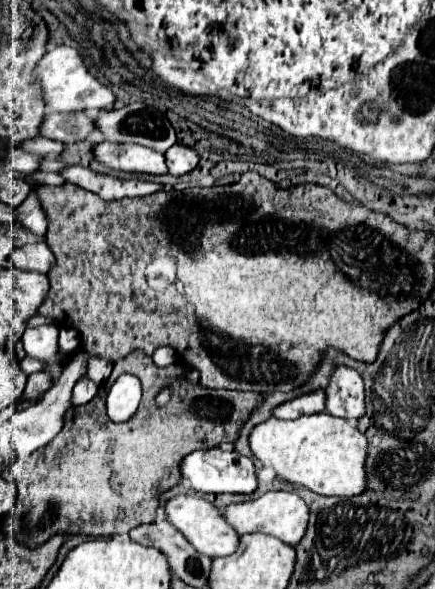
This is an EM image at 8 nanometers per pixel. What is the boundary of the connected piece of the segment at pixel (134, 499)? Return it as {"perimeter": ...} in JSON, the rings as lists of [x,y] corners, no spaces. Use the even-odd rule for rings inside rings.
{"perimeter":[[[134,351],[114,363],[112,375],[98,387],[90,403],[66,411],[68,435],[64,439],[58,435],[52,447],[46,445],[34,453],[34,459],[40,459],[40,467],[48,469],[48,481],[44,479],[44,525],[40,523],[44,533],[34,531],[34,543],[24,543],[24,547],[34,549],[58,533],[112,537],[124,535],[136,525],[152,523],[158,495],[180,481],[180,461],[184,455],[238,439],[242,423],[262,397],[258,393],[208,389],[200,383],[174,381],[180,371],[180,365],[158,367],[150,357]],[[122,373],[138,375],[142,381],[142,401],[130,421],[114,423],[106,415],[106,395]],[[166,383],[174,385],[172,399],[166,407],[156,407],[154,397]]]}

